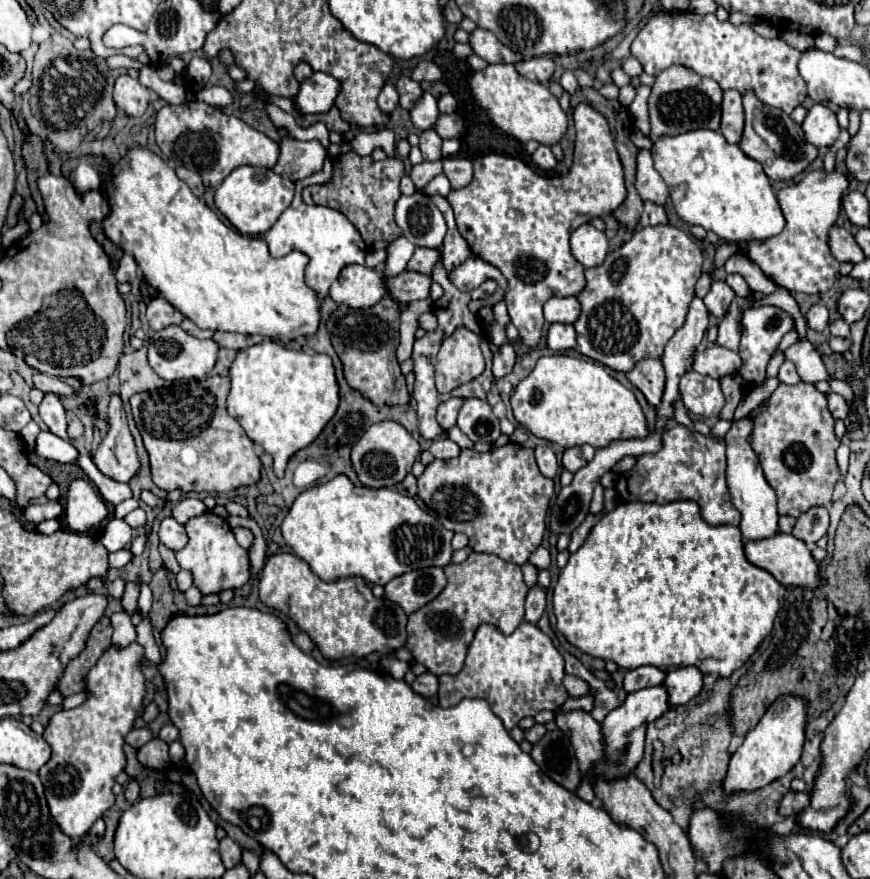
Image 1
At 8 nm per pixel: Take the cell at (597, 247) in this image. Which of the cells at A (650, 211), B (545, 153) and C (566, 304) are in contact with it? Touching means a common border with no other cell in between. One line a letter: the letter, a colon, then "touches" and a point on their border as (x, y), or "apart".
A: apart
B: apart
C: apart

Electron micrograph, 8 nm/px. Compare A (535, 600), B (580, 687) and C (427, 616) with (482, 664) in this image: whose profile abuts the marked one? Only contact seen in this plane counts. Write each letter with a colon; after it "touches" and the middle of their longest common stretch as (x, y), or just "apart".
A: touches (530, 622)
B: touches (563, 685)
C: touches (472, 640)

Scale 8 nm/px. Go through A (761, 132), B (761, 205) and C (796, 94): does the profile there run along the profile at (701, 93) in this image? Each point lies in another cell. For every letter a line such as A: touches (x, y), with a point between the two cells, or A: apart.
A: apart
B: touches (686, 131)
C: touches (692, 69)

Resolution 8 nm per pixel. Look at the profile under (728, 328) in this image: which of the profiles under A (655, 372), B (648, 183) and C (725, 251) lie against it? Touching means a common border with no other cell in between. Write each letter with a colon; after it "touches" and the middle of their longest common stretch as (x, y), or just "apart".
A: apart
B: apart
C: apart

